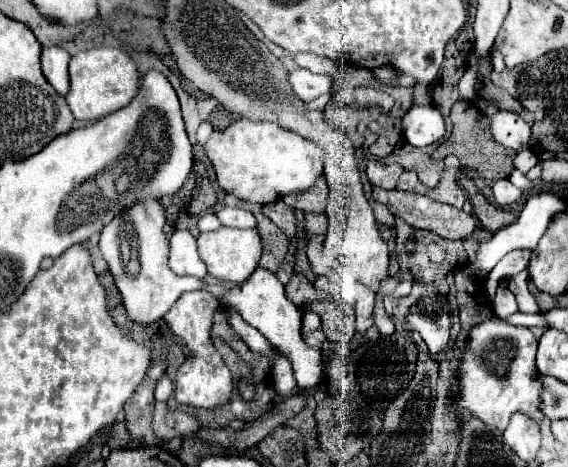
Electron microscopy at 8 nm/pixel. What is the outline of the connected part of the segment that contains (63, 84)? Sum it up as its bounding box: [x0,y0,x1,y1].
[41,47,69,97]

